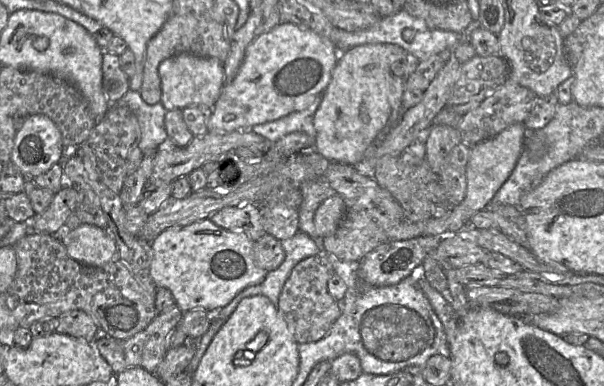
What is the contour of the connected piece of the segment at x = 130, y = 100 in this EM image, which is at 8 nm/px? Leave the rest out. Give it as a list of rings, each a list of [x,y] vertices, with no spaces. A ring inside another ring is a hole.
[[[129,90],[115,104],[126,106],[135,114],[141,130],[139,148],[143,154],[150,155],[156,153],[160,144],[168,138],[164,126],[167,110],[162,102],[149,105],[142,99],[140,91]]]

